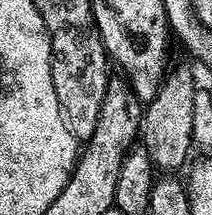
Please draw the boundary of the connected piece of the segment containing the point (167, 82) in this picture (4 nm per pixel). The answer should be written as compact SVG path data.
M173 71L164 78L158 93L144 108L141 145L146 149L154 168L171 171L180 166L181 169L186 164L189 149L193 147L192 111L196 94L192 77Z

